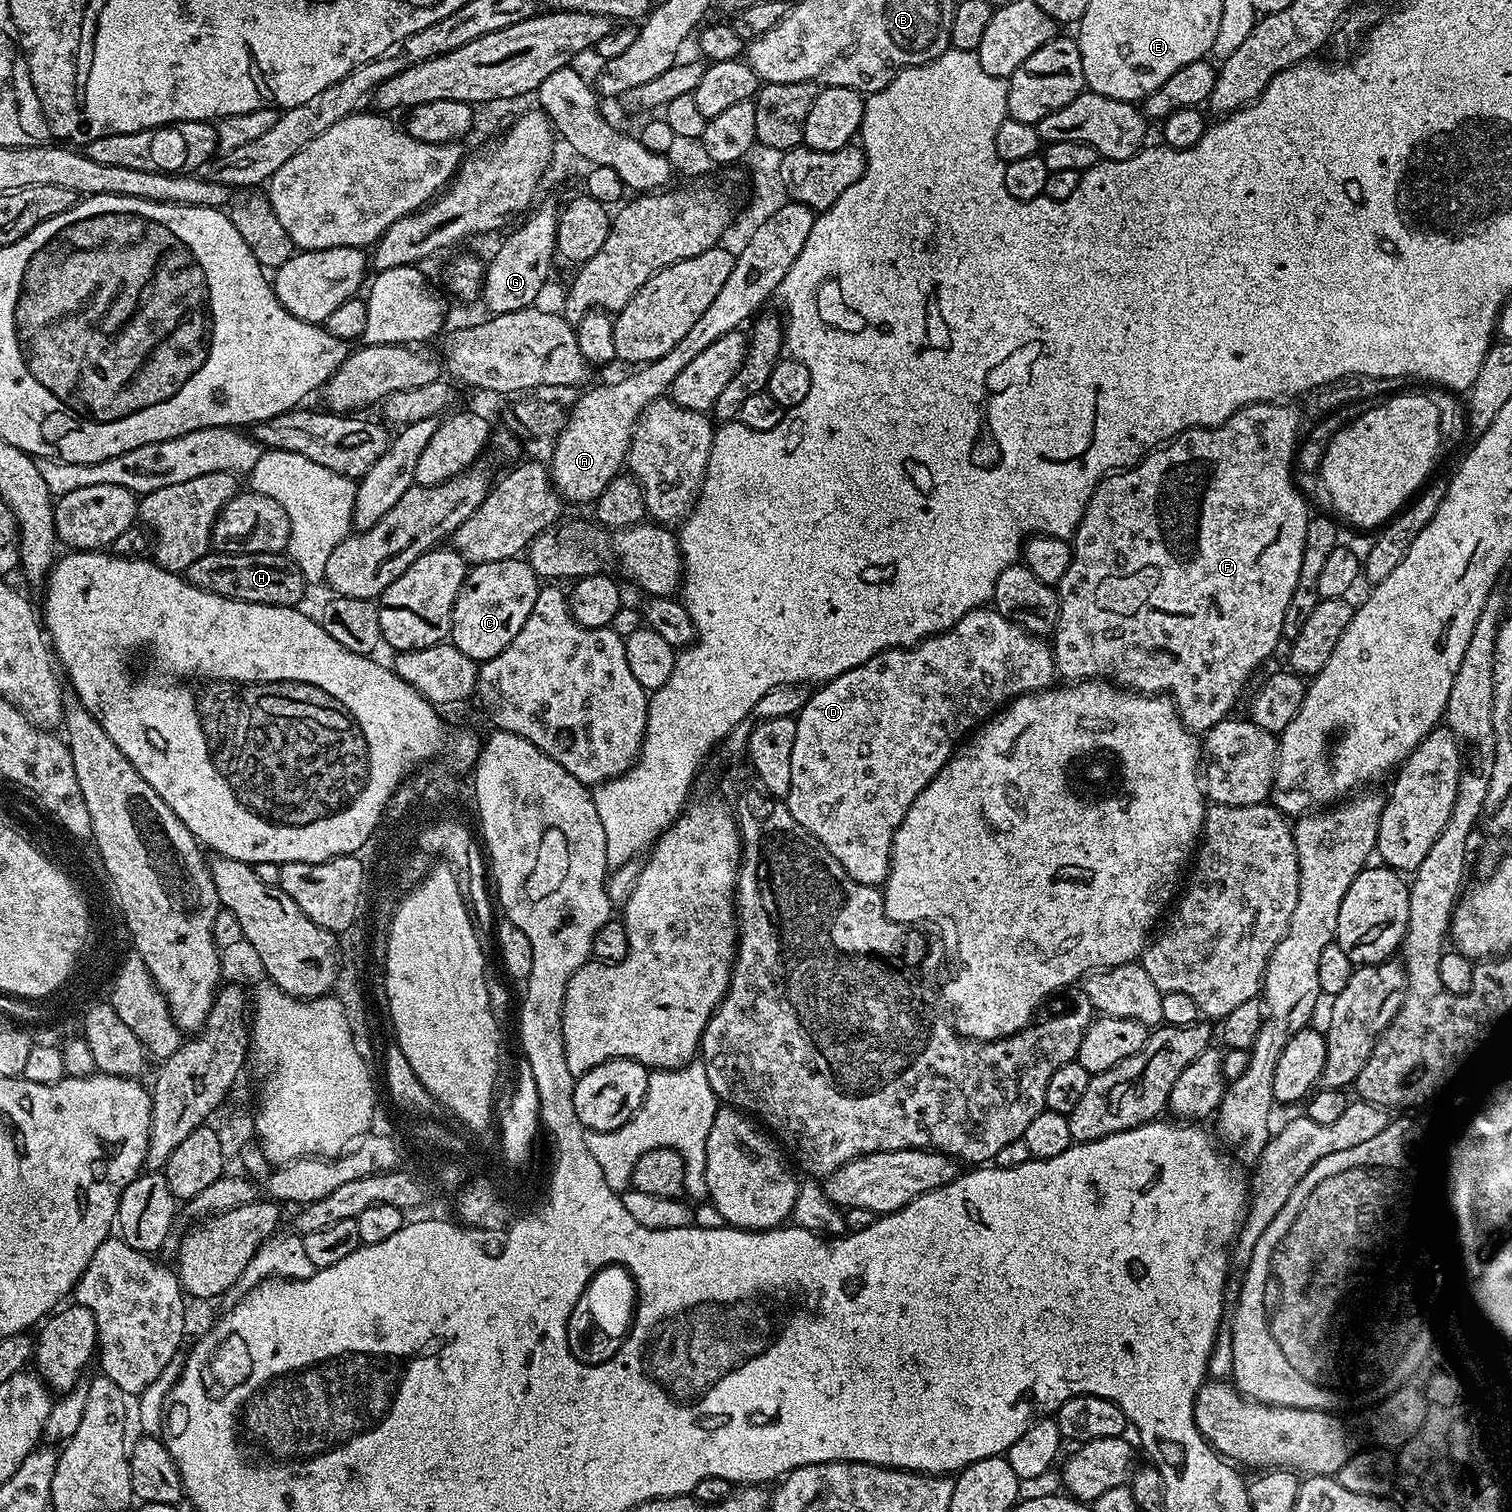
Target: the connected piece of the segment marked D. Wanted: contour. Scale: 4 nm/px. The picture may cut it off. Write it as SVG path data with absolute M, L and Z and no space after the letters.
M992 606L970 610L970 614L962 617L955 626L937 636L927 636L913 648L888 648L885 652L878 653L874 658L862 662L862 666L854 666L854 670L846 670L846 674L821 683L809 695L804 709L795 717L794 751L790 753L790 790L786 797L790 814L794 814L794 818L798 818L798 822L802 822L802 826L806 826L806 830L810 830L810 834L814 834L814 838L818 838L818 842L822 842L822 846L826 846L826 850L830 850L830 854L838 858L838 862L842 862L850 878L863 884L883 885L888 877L888 864L892 860L892 839L914 798L918 798L924 787L940 773L942 766L946 766L961 741L989 719L998 706L1007 705L1018 696L1026 696L1029 692L1039 692L1049 687L1053 683L1052 676L1056 675L1054 652L1049 641L1031 636L1025 628L1007 620Z

